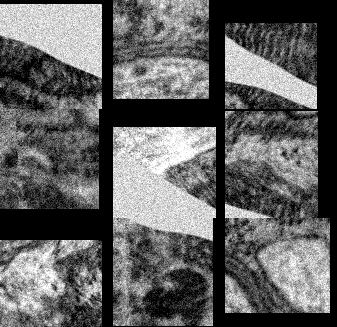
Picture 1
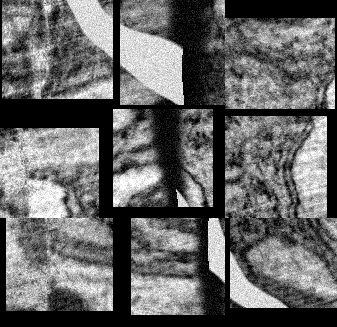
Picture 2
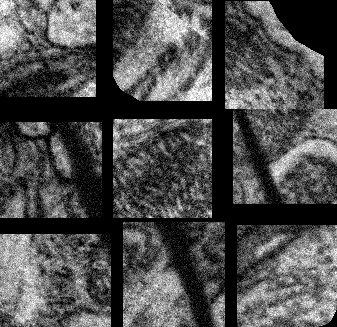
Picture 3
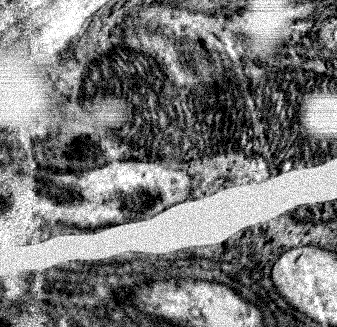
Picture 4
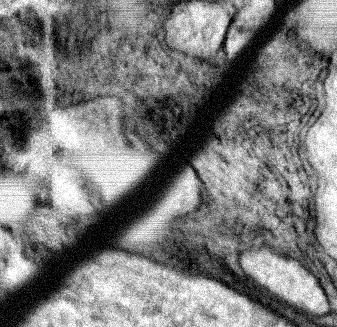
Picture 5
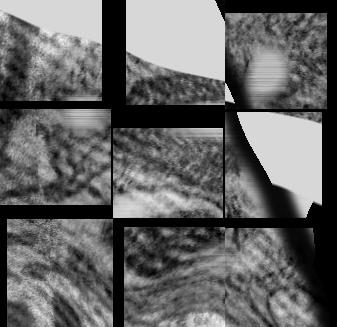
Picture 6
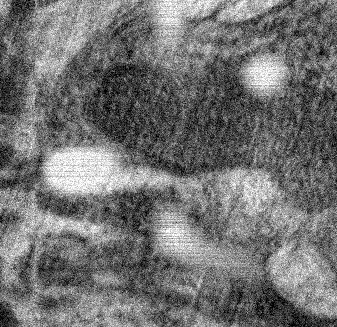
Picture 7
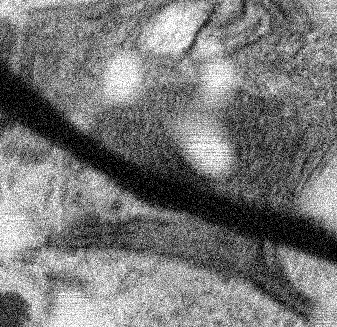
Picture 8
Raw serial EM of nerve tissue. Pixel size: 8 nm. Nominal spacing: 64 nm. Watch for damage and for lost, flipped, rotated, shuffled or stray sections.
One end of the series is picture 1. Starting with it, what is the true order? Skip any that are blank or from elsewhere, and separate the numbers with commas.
1, 4, 7, 3, 6, 8, 5, 2

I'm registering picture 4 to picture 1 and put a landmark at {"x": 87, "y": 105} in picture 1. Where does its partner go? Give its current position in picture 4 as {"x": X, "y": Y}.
{"x": 212, "y": 168}

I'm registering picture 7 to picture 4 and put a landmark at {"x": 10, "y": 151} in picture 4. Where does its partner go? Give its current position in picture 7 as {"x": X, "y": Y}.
{"x": 15, "y": 169}

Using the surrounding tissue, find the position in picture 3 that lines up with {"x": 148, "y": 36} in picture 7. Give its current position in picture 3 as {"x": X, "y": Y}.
{"x": 73, "y": 210}

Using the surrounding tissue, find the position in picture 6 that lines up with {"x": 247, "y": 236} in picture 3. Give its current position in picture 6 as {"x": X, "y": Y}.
{"x": 207, "y": 287}

